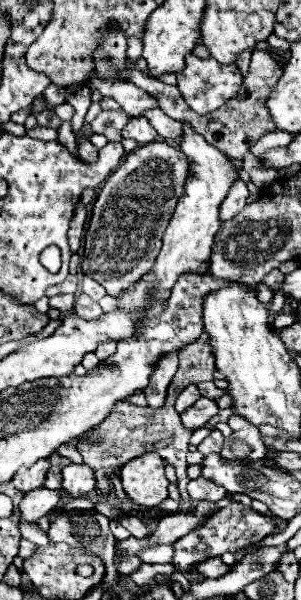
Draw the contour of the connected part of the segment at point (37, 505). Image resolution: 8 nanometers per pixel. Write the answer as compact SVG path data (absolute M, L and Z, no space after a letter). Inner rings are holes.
M39 488L39 490L33 490L31 494L25 494L23 502L19 504L21 518L27 522L37 522L41 516L57 508L59 498L61 498L59 492L47 490L47 488Z

